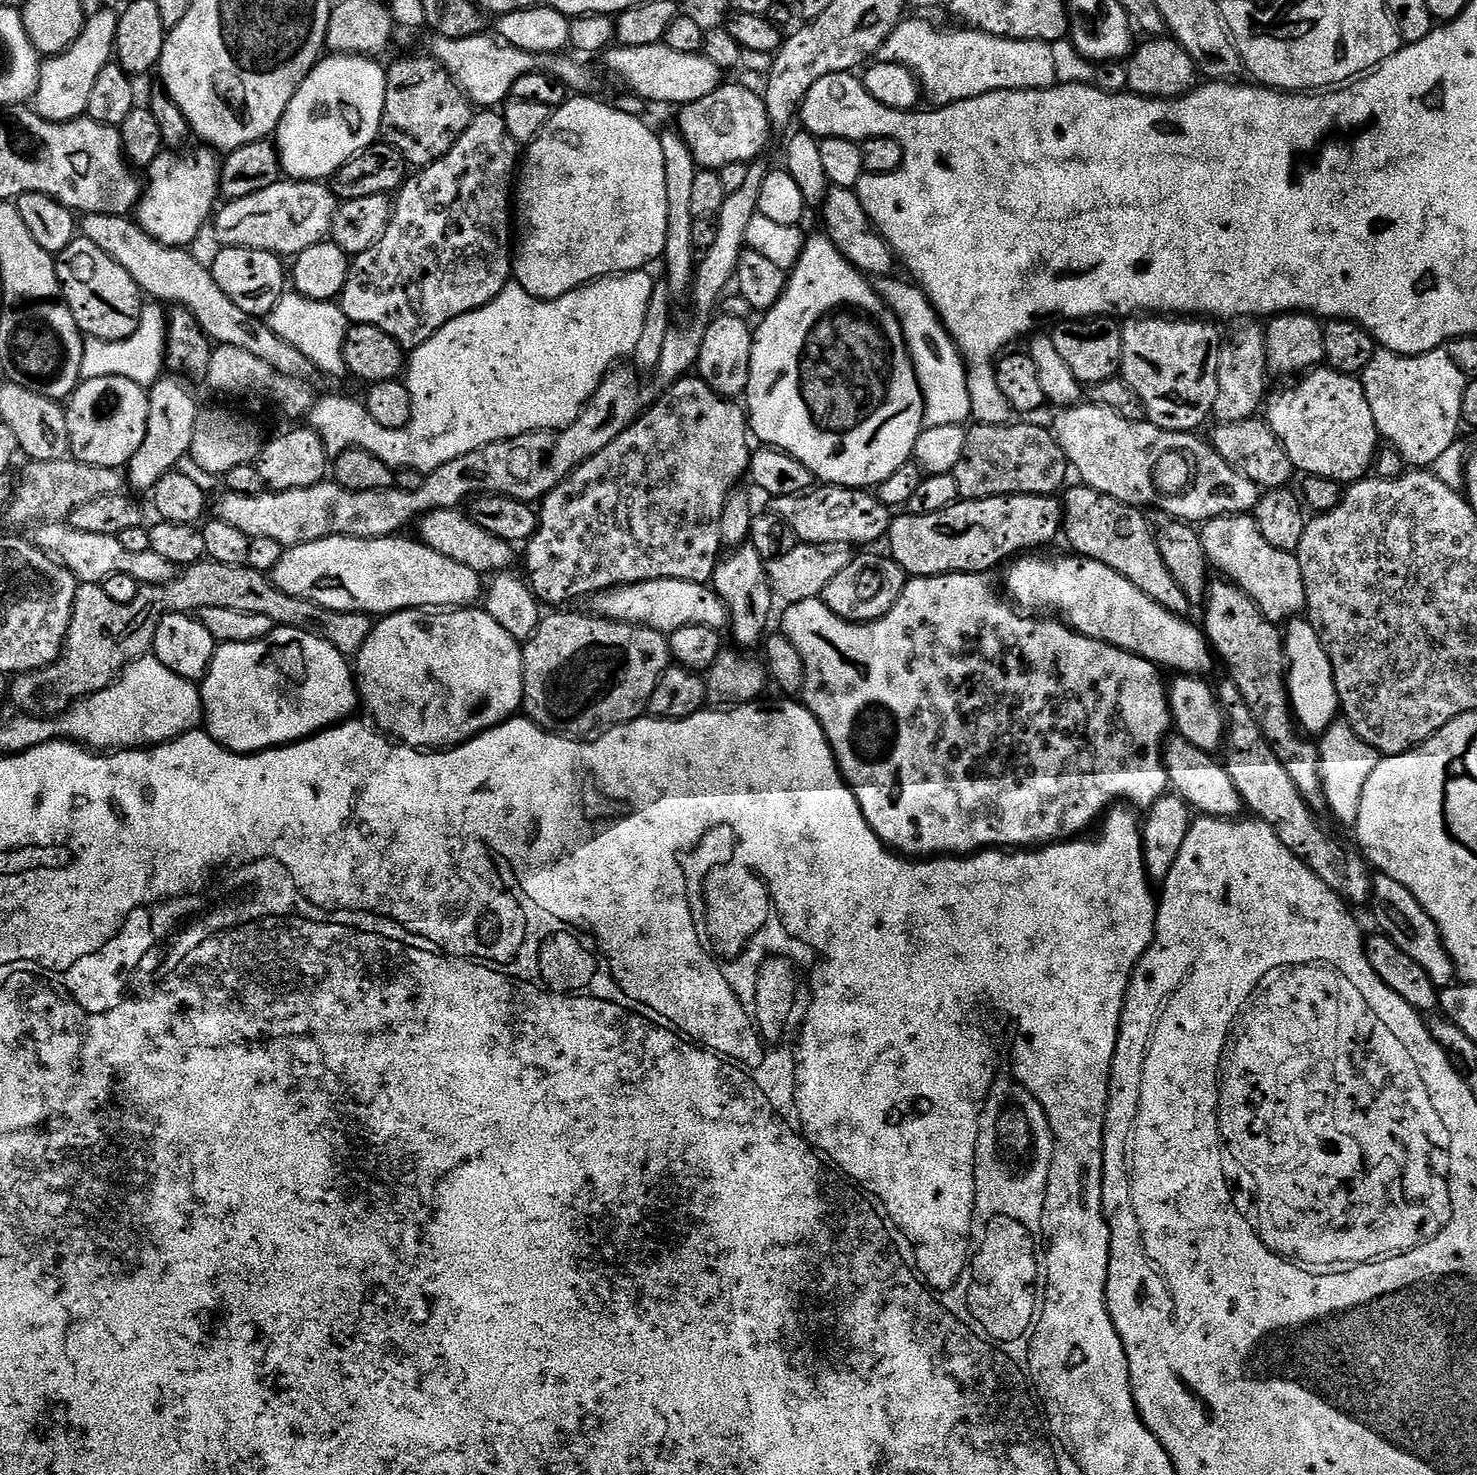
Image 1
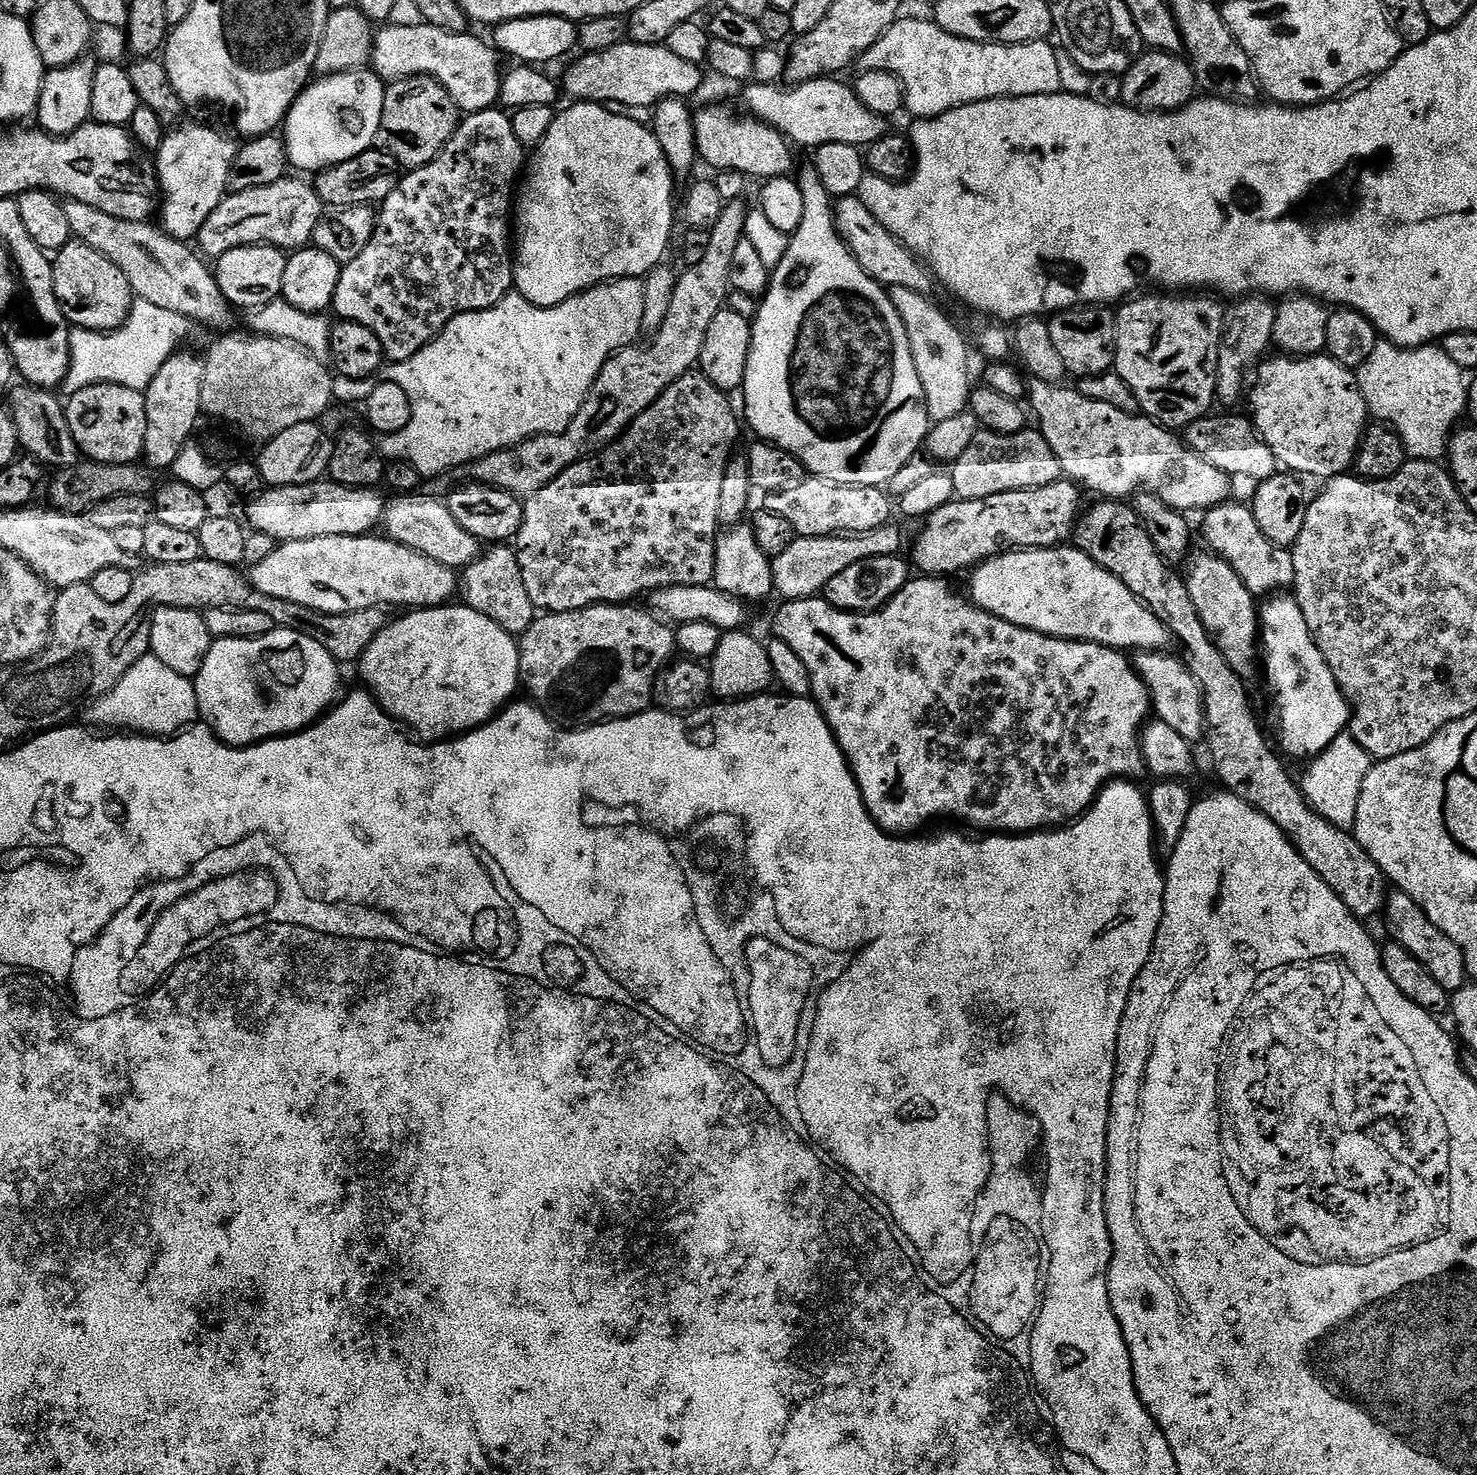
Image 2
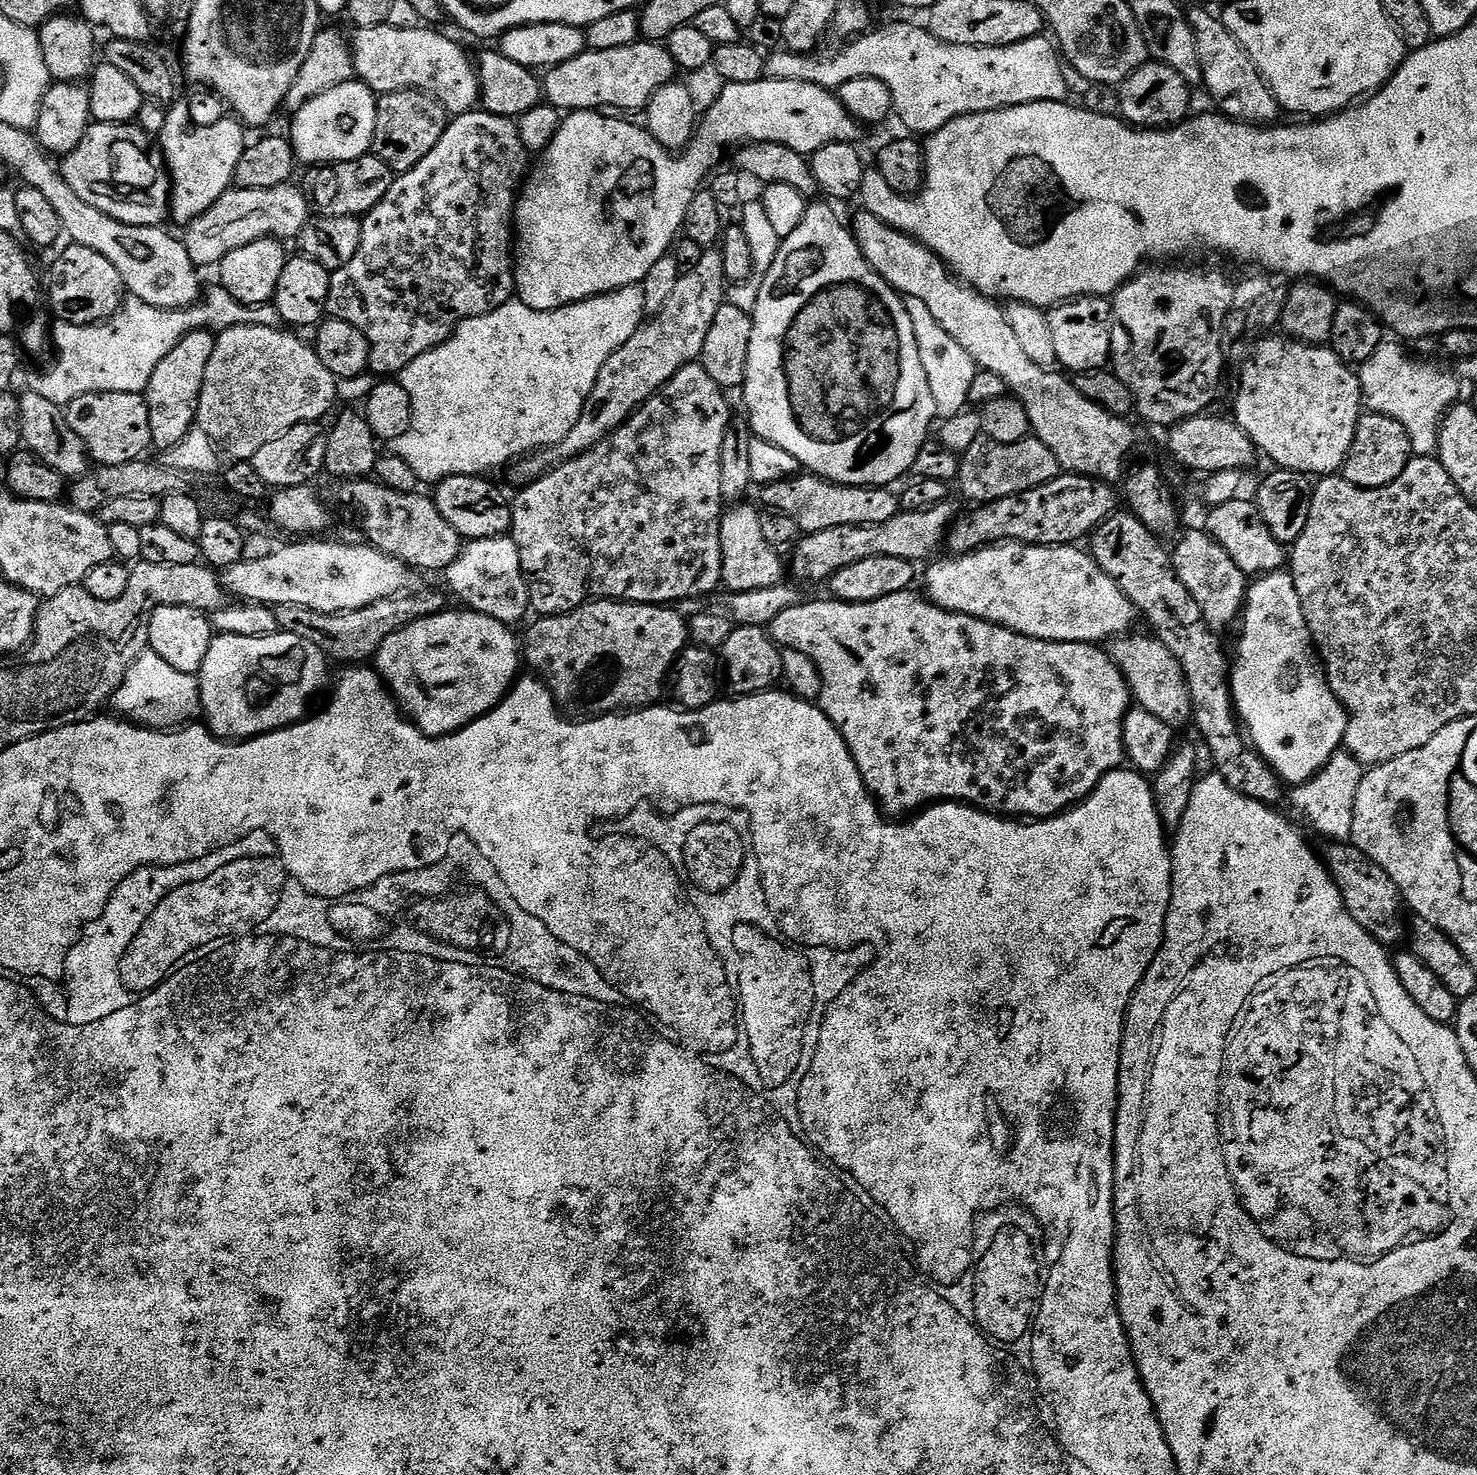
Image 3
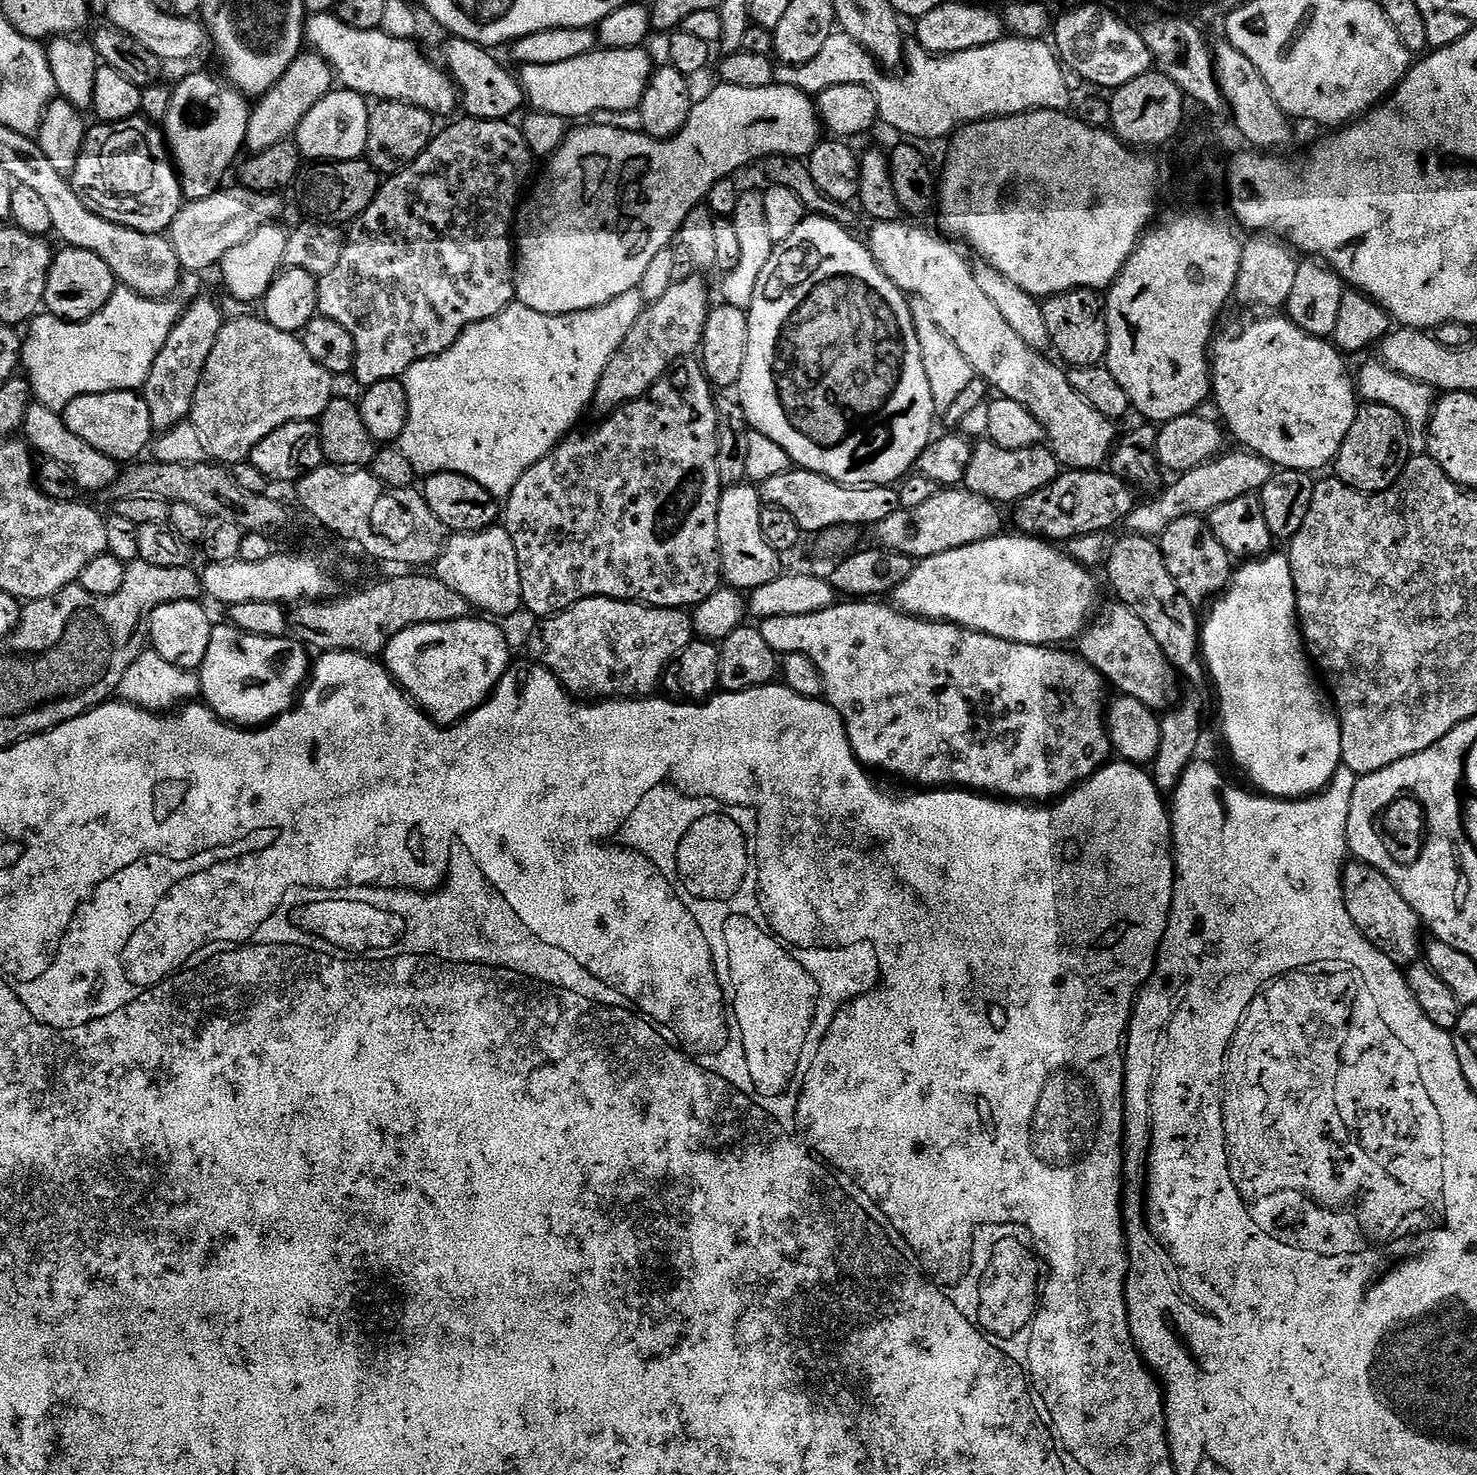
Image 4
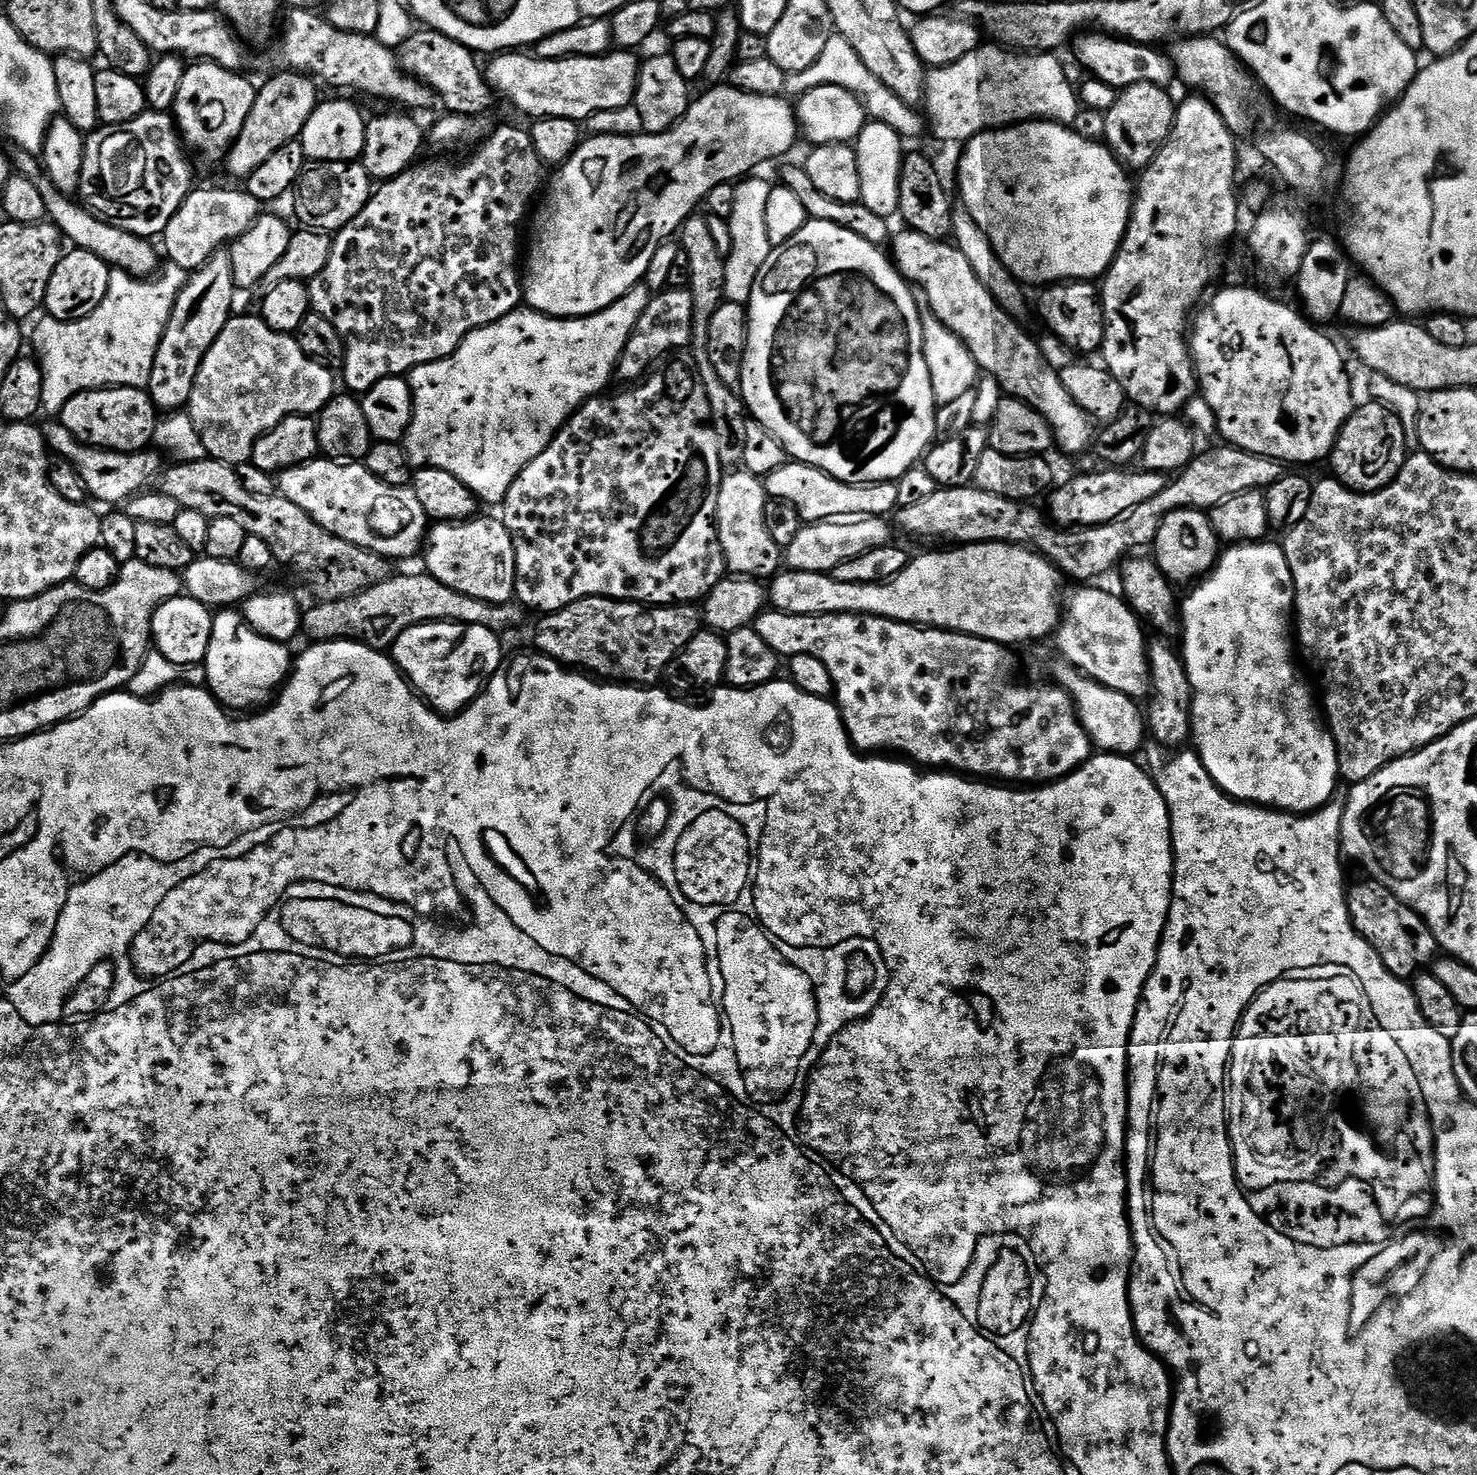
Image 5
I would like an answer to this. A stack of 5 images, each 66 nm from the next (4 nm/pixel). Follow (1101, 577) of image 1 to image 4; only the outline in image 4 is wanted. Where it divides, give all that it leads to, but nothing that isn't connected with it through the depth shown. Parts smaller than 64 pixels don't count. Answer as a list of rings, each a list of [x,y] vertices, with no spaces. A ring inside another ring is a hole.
[[[1001,534],[999,536],[991,536],[988,540],[982,542],[974,542],[970,546],[962,546],[958,550],[950,550],[946,554],[938,554],[934,558],[926,558],[919,561],[913,567],[910,578],[906,578],[906,582],[899,584],[894,591],[890,593],[890,600],[895,607],[901,612],[907,612],[910,616],[918,616],[926,620],[935,620],[937,622],[947,622],[950,624],[958,624],[961,628],[970,628],[974,632],[985,632],[994,638],[1002,638],[1010,642],[1018,642],[1019,644],[1043,644],[1045,646],[1064,646],[1067,640],[1075,641],[1077,637],[1083,633],[1093,619],[1096,608],[1096,580],[1092,577],[1093,573],[1084,565],[1073,560],[1067,551],[1058,549],[1051,543],[1045,542],[1039,538],[1025,536],[1023,534],[1015,534],[1016,536],[1008,536],[1009,534]]]

